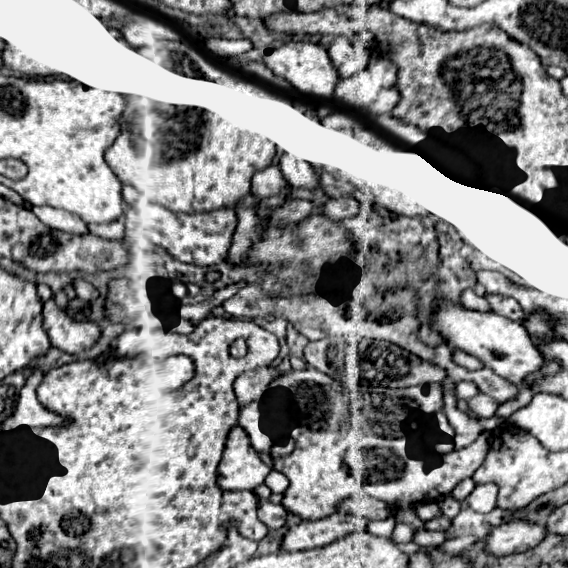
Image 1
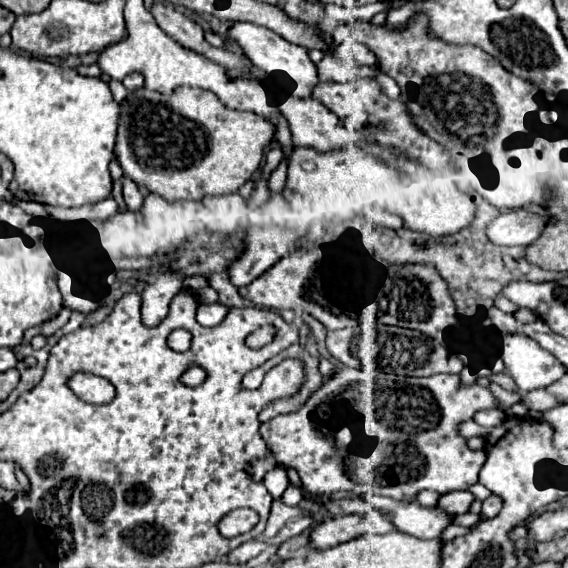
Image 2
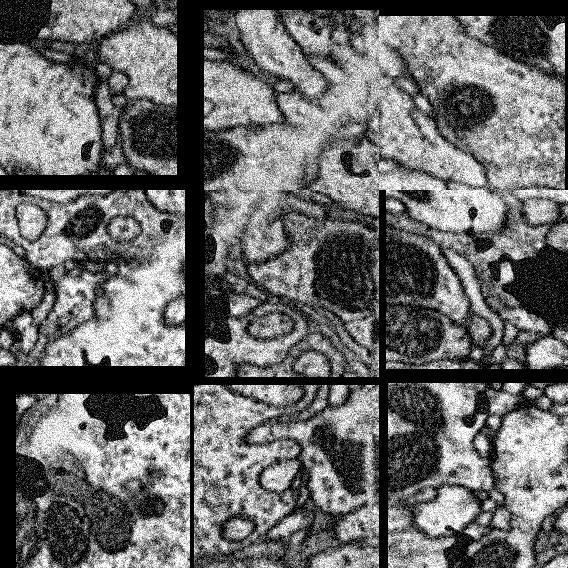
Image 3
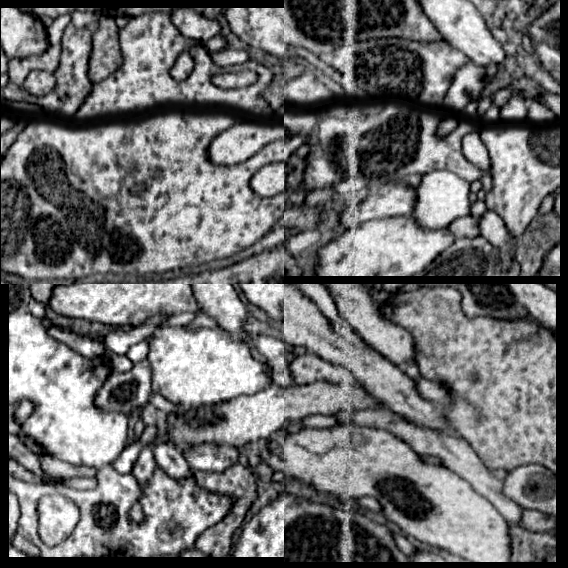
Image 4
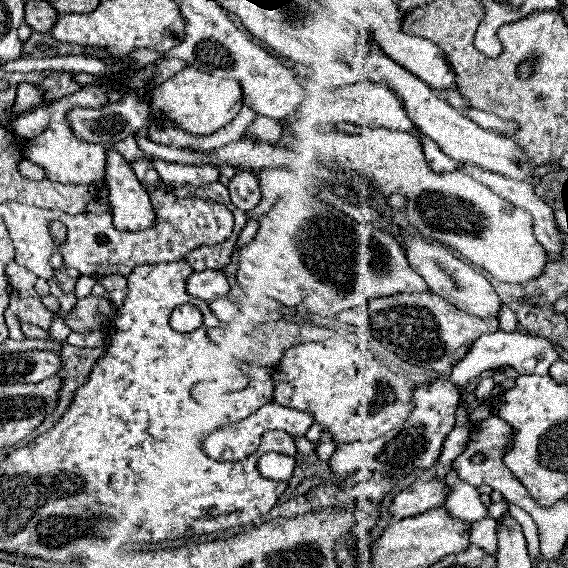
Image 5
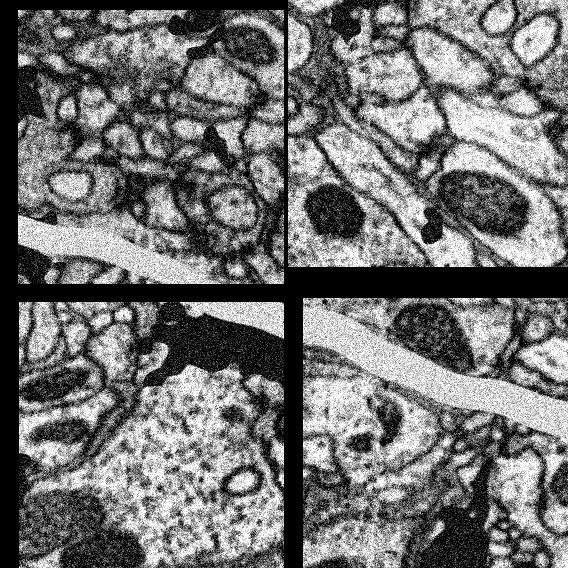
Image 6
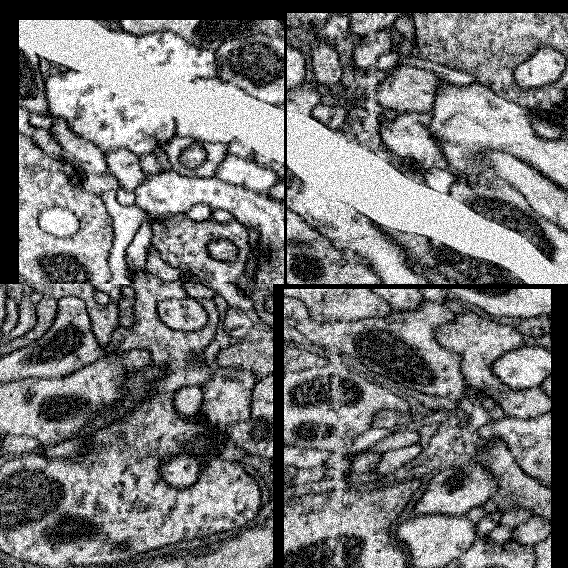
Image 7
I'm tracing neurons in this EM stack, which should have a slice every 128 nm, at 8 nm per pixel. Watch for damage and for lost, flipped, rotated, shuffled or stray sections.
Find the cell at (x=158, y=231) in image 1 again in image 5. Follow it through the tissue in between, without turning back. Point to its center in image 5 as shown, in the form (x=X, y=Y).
(x=144, y=169)

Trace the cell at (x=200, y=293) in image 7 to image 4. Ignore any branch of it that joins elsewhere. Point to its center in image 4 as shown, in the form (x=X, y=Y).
(x=191, y=25)

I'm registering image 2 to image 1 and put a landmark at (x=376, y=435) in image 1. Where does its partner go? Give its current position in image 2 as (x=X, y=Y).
(x=389, y=429)

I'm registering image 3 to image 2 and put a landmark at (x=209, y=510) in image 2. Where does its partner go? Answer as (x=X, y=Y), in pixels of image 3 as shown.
(x=210, y=511)

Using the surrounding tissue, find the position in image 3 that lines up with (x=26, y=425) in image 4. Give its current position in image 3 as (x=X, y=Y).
(x=0, y=137)

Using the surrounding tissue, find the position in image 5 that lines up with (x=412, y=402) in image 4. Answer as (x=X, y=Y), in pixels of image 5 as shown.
(x=428, y=110)

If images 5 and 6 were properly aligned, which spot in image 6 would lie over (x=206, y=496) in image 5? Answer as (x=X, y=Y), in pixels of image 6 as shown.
(x=218, y=533)

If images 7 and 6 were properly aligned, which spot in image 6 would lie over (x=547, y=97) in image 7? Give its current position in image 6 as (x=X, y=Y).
(x=548, y=63)

